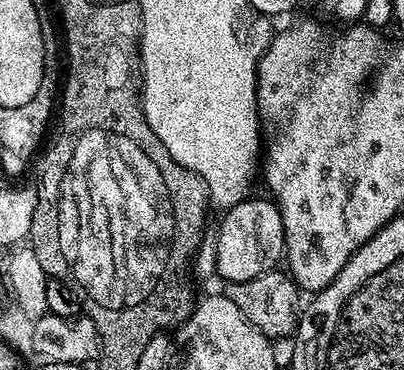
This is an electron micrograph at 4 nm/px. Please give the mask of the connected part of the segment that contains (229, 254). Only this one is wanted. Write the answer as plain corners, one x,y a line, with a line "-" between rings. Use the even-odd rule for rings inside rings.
246,196
242,202
236,202
234,206
229,207
228,210
224,211
224,213
220,215
221,223
217,226
217,238
215,237
215,245
217,248
217,268
215,274
216,277
221,277
222,281
242,283
245,280
254,279
255,276
263,276
263,272
271,272
272,270
278,269
279,263
282,261
285,253
285,233
283,232
283,220
281,219
281,213
279,212
276,202
270,200
268,197
265,197
266,199
253,197
254,196

